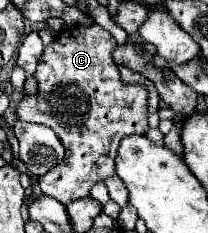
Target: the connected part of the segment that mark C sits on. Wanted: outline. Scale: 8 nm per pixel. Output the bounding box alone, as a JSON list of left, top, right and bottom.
[18,24,148,204]

